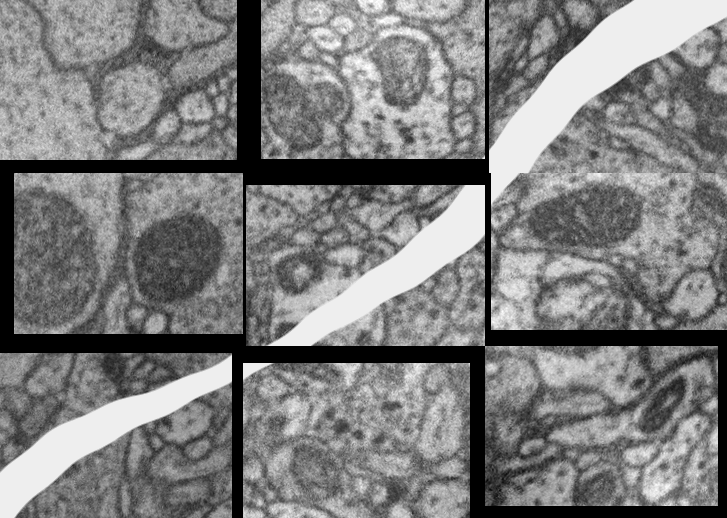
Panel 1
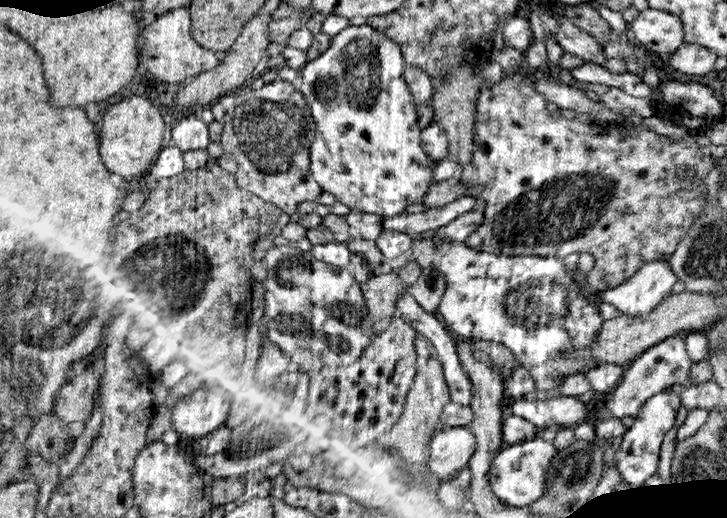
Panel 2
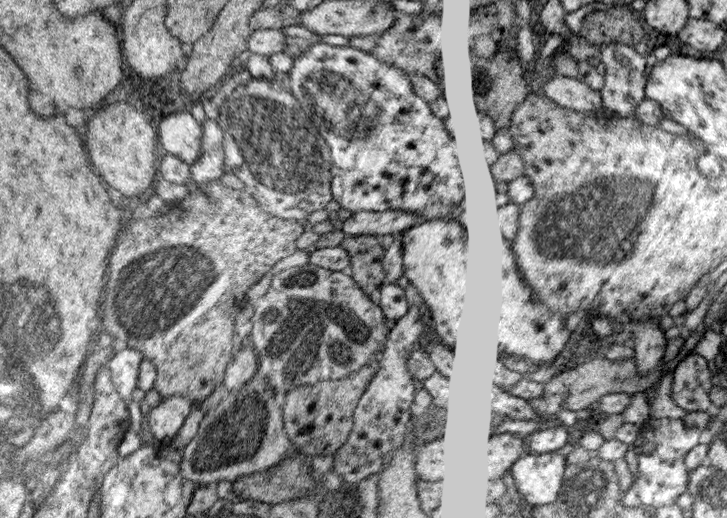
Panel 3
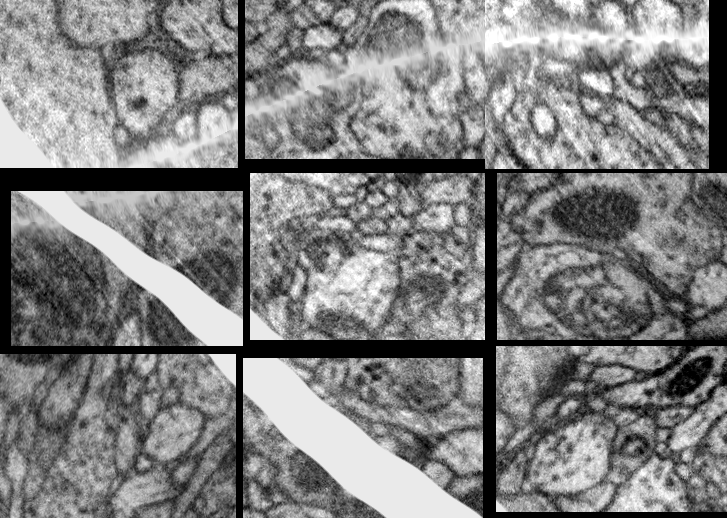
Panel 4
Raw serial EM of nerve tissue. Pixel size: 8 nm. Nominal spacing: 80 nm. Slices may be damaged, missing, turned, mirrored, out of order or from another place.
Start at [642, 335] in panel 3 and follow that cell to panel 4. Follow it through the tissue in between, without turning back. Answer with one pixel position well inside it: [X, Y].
[713, 286]

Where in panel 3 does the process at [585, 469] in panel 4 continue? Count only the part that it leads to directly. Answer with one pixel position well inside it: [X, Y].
[538, 476]

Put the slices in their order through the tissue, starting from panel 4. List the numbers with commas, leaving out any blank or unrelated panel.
4, 1, 2, 3

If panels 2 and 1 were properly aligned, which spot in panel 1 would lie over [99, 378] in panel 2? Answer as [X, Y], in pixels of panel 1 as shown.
[71, 370]

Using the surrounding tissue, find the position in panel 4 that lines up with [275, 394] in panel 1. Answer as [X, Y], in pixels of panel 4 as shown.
[302, 368]

